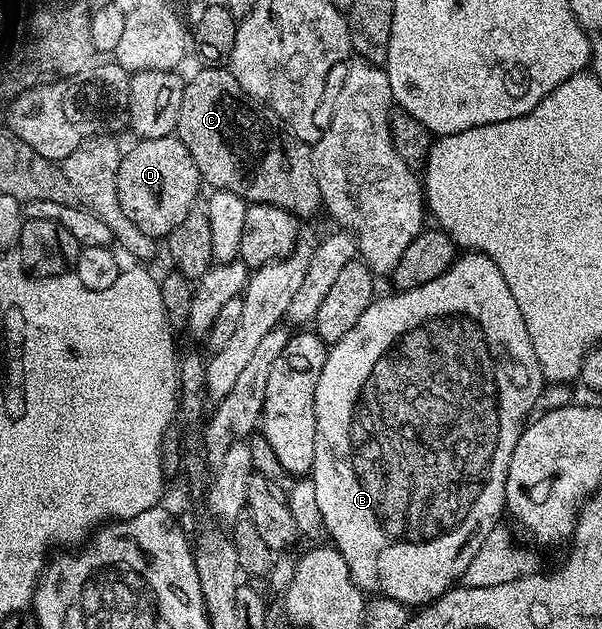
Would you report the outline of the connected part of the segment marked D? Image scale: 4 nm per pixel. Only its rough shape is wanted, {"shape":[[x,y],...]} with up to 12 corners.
{"shape":[[177,136],[122,154],[120,207],[144,235],[183,228],[204,182]]}

